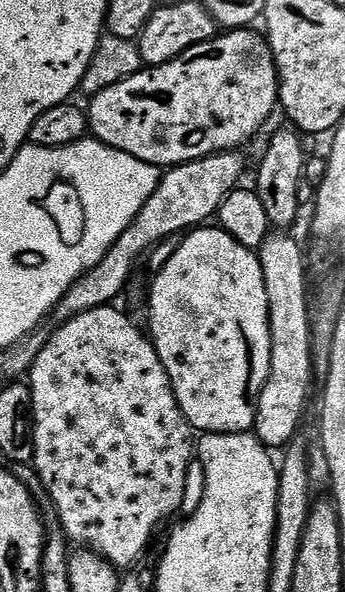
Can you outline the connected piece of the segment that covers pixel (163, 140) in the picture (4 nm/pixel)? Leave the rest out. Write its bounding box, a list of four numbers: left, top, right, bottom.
[88,27,279,170]

